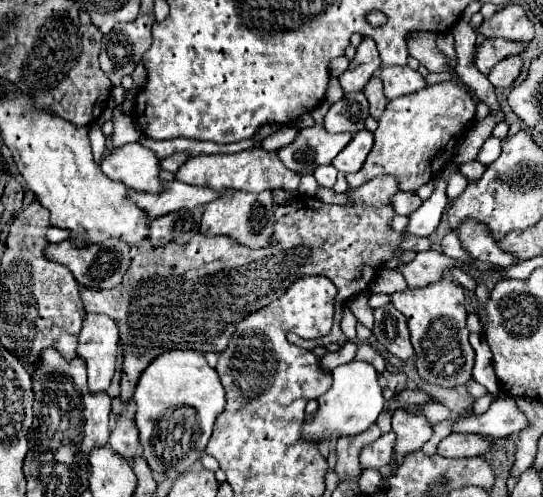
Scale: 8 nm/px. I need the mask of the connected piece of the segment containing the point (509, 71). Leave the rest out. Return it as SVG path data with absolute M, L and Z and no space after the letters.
M520 55L506 57L490 69L488 81L494 87L510 87L516 81L516 77L520 75L520 69L522 69L522 57Z

